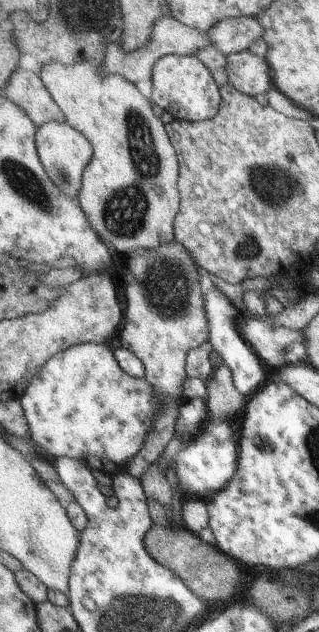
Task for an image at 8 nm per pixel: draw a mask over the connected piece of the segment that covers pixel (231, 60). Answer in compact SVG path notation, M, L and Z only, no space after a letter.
M250 49L231 54L227 61L227 75L235 89L255 97L272 87L270 65L265 58L254 54Z

